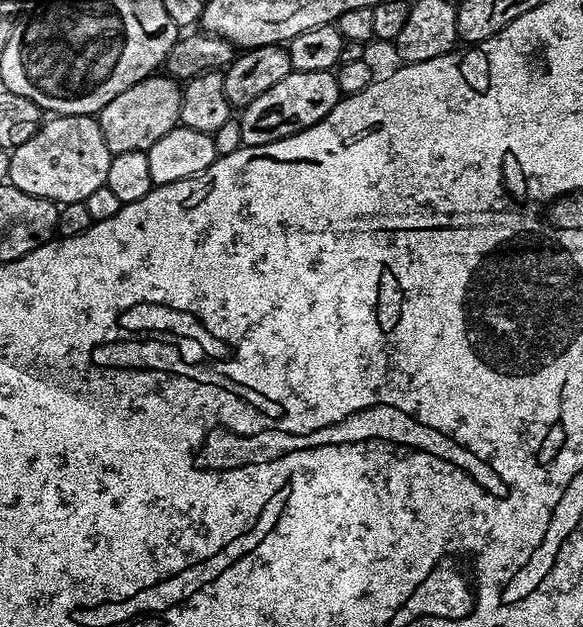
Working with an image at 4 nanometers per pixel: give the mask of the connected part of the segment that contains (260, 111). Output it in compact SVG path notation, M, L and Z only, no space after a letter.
M293 70L282 78L282 82L277 82L266 90L266 94L261 94L259 98L254 98L239 113L238 119L242 126L242 145L262 146L275 140L286 138L290 134L298 134L314 122L326 118L330 110L341 100L342 93L335 75L332 72L297 72Z

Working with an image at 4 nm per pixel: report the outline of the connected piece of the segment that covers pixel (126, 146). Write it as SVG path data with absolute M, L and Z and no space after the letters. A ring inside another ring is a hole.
M153 74L122 90L118 98L110 98L98 114L102 138L113 156L127 152L147 152L162 134L180 124L180 94L182 88L177 81L167 74Z

